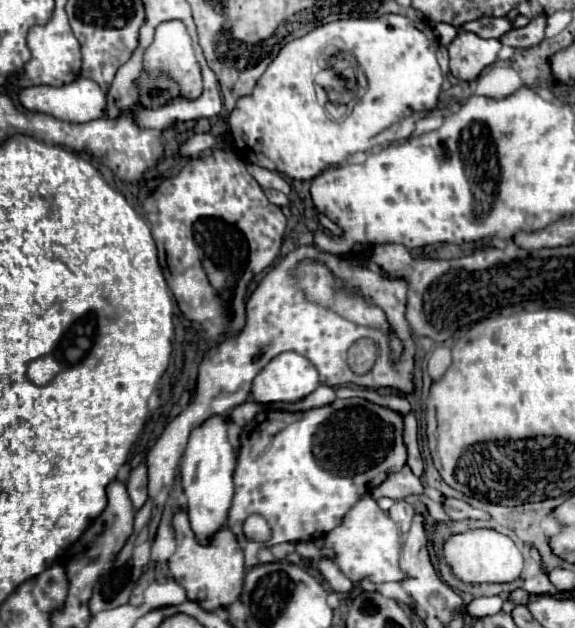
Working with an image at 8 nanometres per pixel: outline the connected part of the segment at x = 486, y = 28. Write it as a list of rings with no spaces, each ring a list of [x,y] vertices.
[[[483,16],[479,20],[473,20],[473,22],[467,22],[463,24],[463,30],[467,32],[475,32],[477,36],[481,38],[499,38],[503,36],[505,32],[509,32],[513,28],[513,22],[503,16],[503,18],[489,18],[489,16]]]

